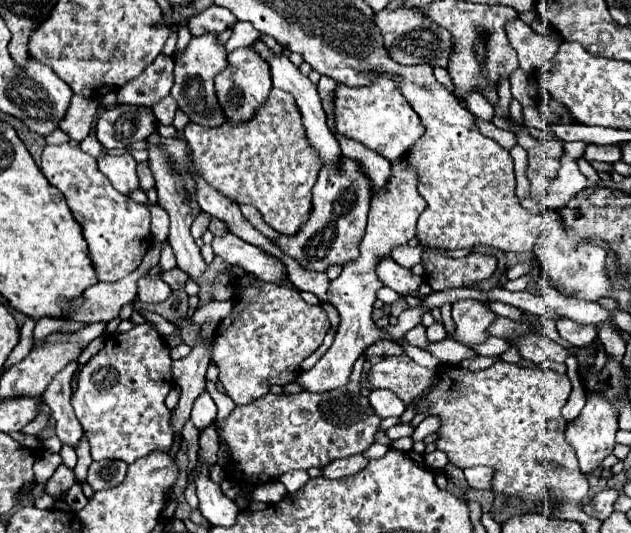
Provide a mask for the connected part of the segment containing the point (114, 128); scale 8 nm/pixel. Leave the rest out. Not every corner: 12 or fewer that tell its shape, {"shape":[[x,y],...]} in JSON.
{"shape":[[135,104],[105,110],[97,138],[105,148],[147,140],[155,116]]}

